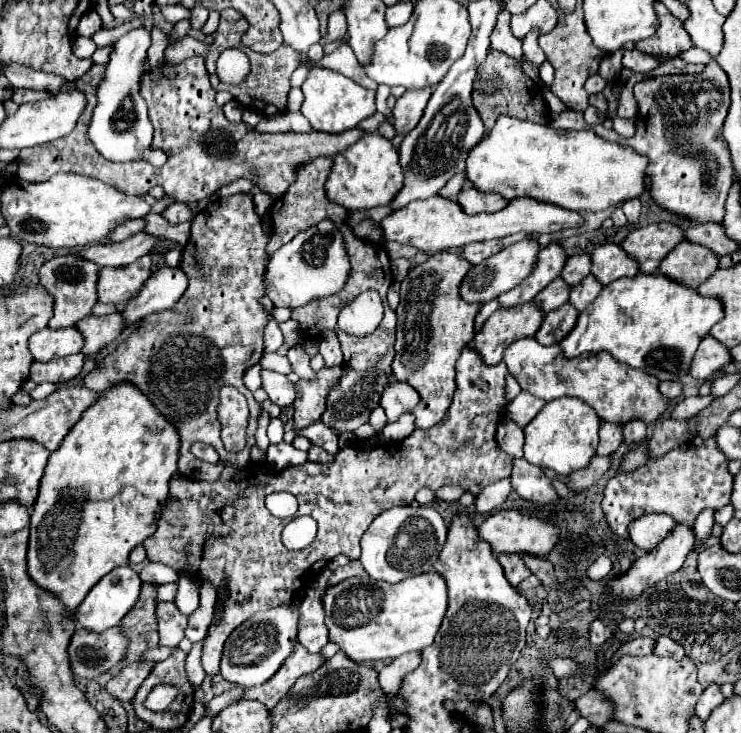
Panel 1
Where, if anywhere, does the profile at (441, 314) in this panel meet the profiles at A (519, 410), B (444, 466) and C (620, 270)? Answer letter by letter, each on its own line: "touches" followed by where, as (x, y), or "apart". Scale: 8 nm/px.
A: apart
B: touches (452, 397)
C: apart

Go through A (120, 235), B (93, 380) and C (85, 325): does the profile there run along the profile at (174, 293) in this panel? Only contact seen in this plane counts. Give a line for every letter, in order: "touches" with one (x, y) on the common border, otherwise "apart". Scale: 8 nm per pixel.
A: apart
B: touches (176, 301)
C: touches (122, 319)

